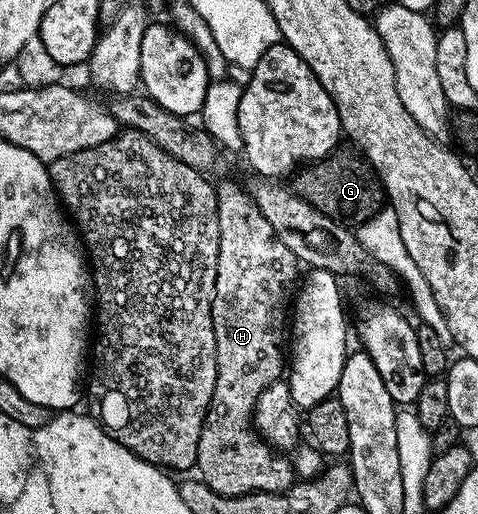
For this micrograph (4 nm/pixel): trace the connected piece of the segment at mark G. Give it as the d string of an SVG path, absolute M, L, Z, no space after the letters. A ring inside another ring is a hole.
M350 145L339 146L323 159L299 166L293 172L292 186L294 193L308 201L308 205L320 209L320 213L330 219L344 221L351 229L371 219L384 199L382 180L378 178L374 166L361 151Z

